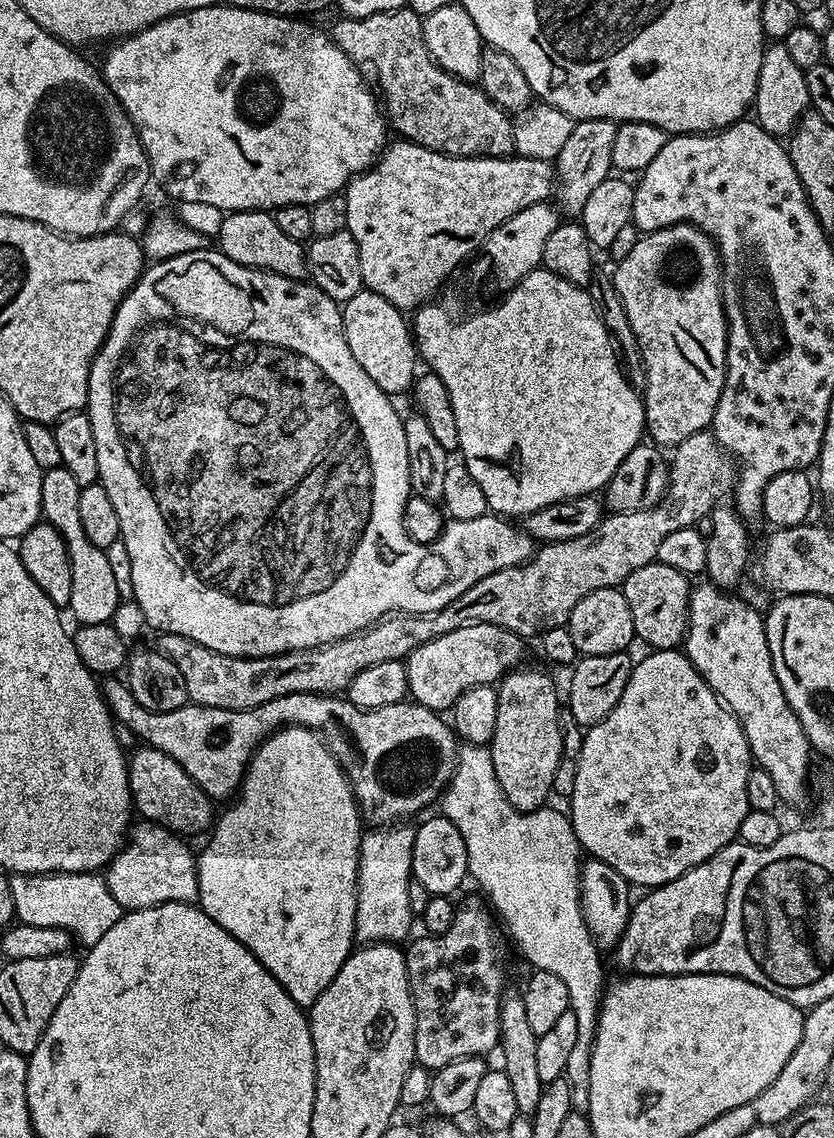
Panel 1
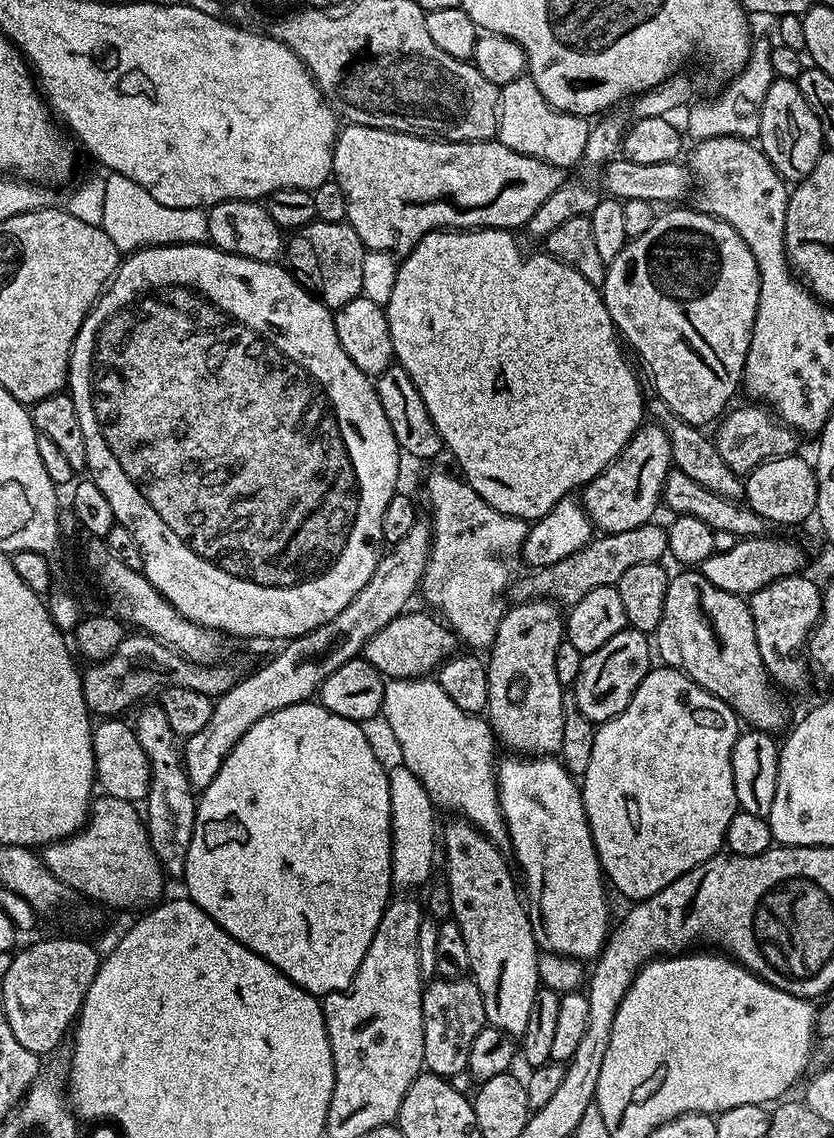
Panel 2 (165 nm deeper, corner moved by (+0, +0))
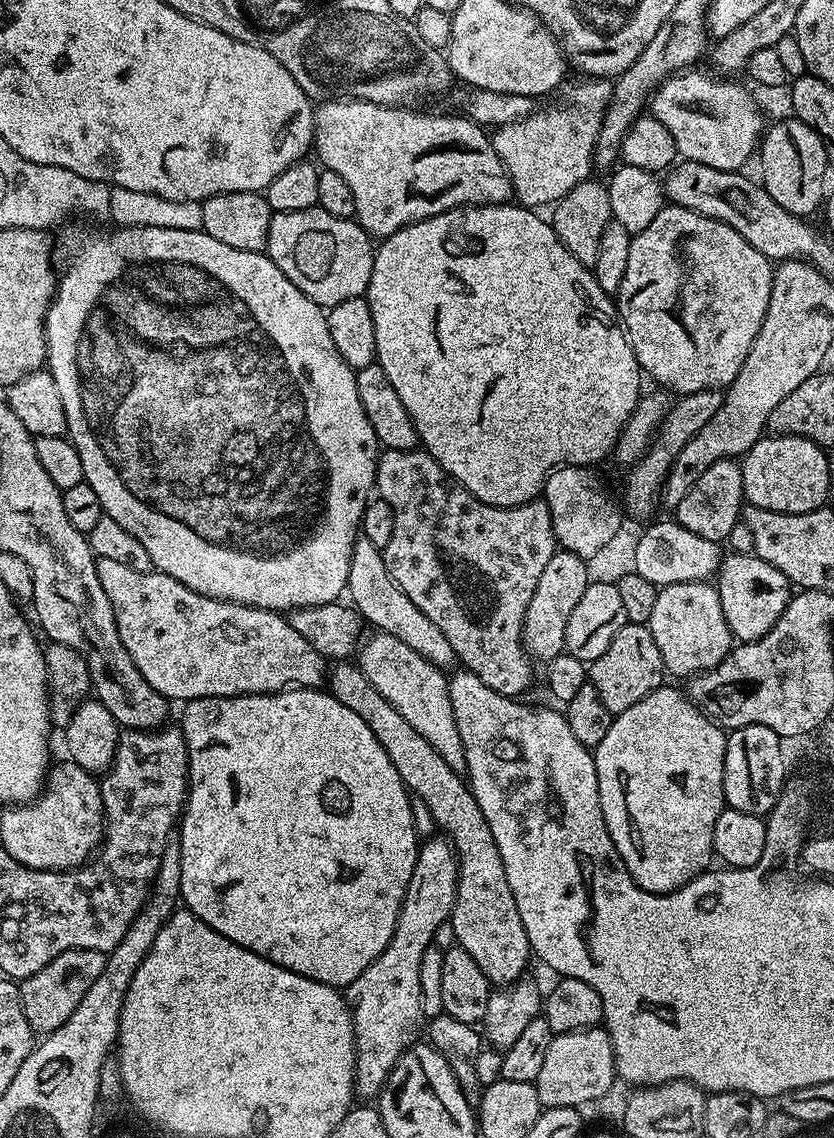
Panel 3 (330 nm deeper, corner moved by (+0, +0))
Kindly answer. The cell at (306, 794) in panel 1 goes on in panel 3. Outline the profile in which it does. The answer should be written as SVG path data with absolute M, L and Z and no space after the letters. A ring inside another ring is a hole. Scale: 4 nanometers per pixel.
M293 686L262 696L211 696L187 701L183 708L184 713L178 721L188 747L188 789L178 824L183 907L218 930L218 934L254 954L331 988L347 989L354 978L358 978L358 974L362 974L362 970L386 950L398 922L406 886L410 886L410 874L414 874L418 837L412 813L413 797L394 768L394 762L390 762L390 754L382 750L382 742L378 742L374 730L370 730L350 706L342 706L331 692L320 688Z

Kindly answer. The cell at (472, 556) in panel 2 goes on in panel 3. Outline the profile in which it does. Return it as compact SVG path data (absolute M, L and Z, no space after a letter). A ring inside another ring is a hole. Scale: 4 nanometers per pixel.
M384 448L376 462L375 491L394 512L394 530L386 542L383 555L386 569L397 586L431 622L446 634L455 659L473 672L490 690L519 697L532 682L534 661L521 640L526 606L534 598L534 586L546 570L546 562L558 545L552 529L552 509L543 498L520 504L516 508L499 508L471 496L461 484L451 479L430 453L411 448Z

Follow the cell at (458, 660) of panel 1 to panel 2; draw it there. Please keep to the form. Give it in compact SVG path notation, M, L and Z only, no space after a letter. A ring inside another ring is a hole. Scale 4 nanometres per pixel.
M405 611L394 618L394 622L382 626L382 630L378 630L364 647L363 659L369 660L388 680L427 677L457 651L458 637L447 624L427 611L412 611Z

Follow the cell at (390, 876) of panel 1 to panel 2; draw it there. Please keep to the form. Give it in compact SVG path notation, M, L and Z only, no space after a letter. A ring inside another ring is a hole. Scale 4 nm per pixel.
M396 762L388 768L390 782L390 822L392 823L392 882L397 889L412 890L424 884L432 876L432 859L438 856L438 824L436 828L437 805L432 803L426 786L403 762Z

